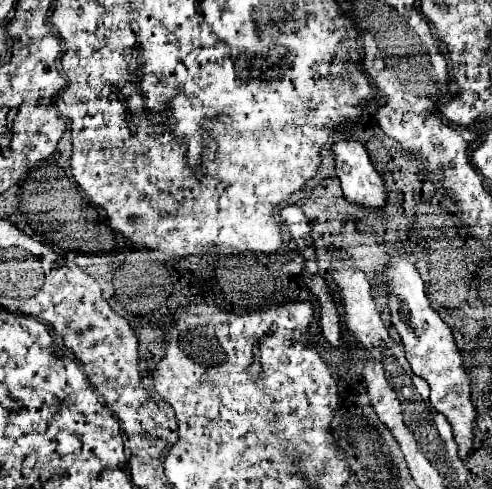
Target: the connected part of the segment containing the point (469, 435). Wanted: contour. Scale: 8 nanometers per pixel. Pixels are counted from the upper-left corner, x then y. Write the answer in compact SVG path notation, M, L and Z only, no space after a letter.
M406 254L390 256L390 270L386 270L388 276L388 306L392 314L392 324L398 330L406 360L412 366L412 372L420 378L424 378L430 386L430 404L436 412L442 412L454 432L454 440L458 444L458 456L460 460L468 460L474 446L474 418L476 410L470 400L470 378L464 370L464 360L460 350L456 348L452 330L448 324L442 322L438 312L432 310L426 294L424 294L424 282L414 268L414 264L408 262Z

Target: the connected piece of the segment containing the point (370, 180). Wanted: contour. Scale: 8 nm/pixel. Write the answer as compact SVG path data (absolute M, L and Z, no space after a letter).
M340 140L334 144L336 174L342 182L344 198L368 210L386 206L386 188L374 170L364 146L356 140Z

